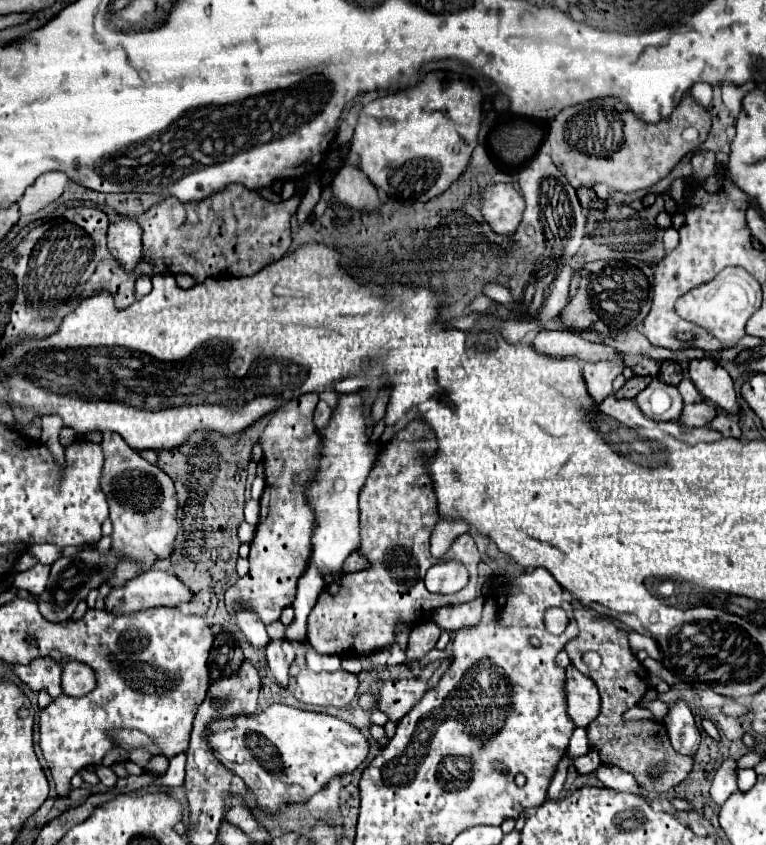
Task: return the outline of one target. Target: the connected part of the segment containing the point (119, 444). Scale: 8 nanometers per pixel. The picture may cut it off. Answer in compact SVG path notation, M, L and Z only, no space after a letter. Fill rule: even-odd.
M102 432L102 450L104 468L100 484L108 498L110 520L114 526L112 550L118 554L118 564L108 582L112 588L122 588L130 578L148 570L156 560L172 556L178 534L176 490L172 486L172 478L168 478L164 470L146 462L116 432Z

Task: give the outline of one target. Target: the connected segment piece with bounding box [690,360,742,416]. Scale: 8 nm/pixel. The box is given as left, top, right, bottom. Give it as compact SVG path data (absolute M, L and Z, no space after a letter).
M692 360L690 362L690 380L700 390L704 398L718 404L722 410L740 416L740 404L734 392L734 382L730 374L712 360Z

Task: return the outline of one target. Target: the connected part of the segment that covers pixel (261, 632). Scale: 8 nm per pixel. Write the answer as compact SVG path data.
M242 610L238 614L238 618L236 618L236 624L238 624L238 628L242 630L242 634L246 636L246 640L250 642L250 646L254 650L266 650L266 646L268 646L268 632L260 624L258 618L254 618L250 612Z

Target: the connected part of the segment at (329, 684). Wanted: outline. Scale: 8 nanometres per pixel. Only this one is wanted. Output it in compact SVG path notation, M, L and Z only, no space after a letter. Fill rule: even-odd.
M300 670L294 682L294 696L306 704L346 706L354 700L358 678L346 670L310 672Z

